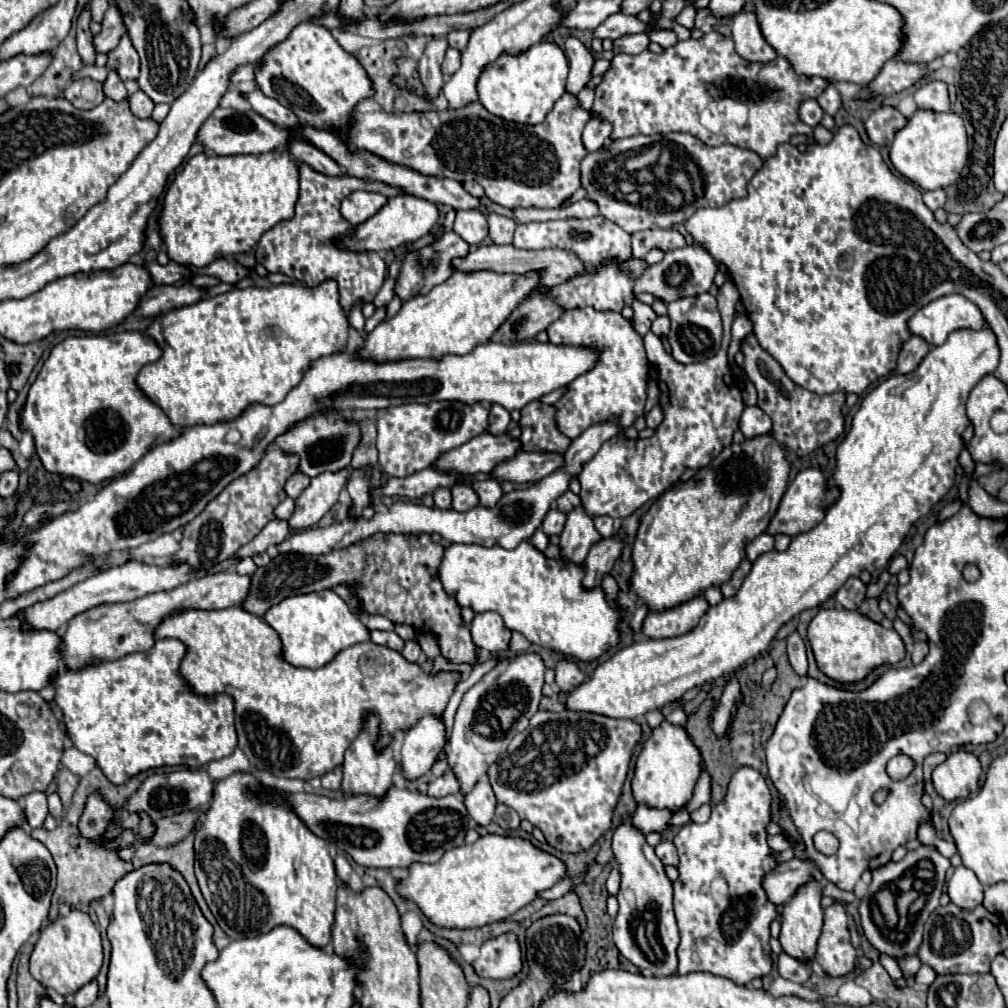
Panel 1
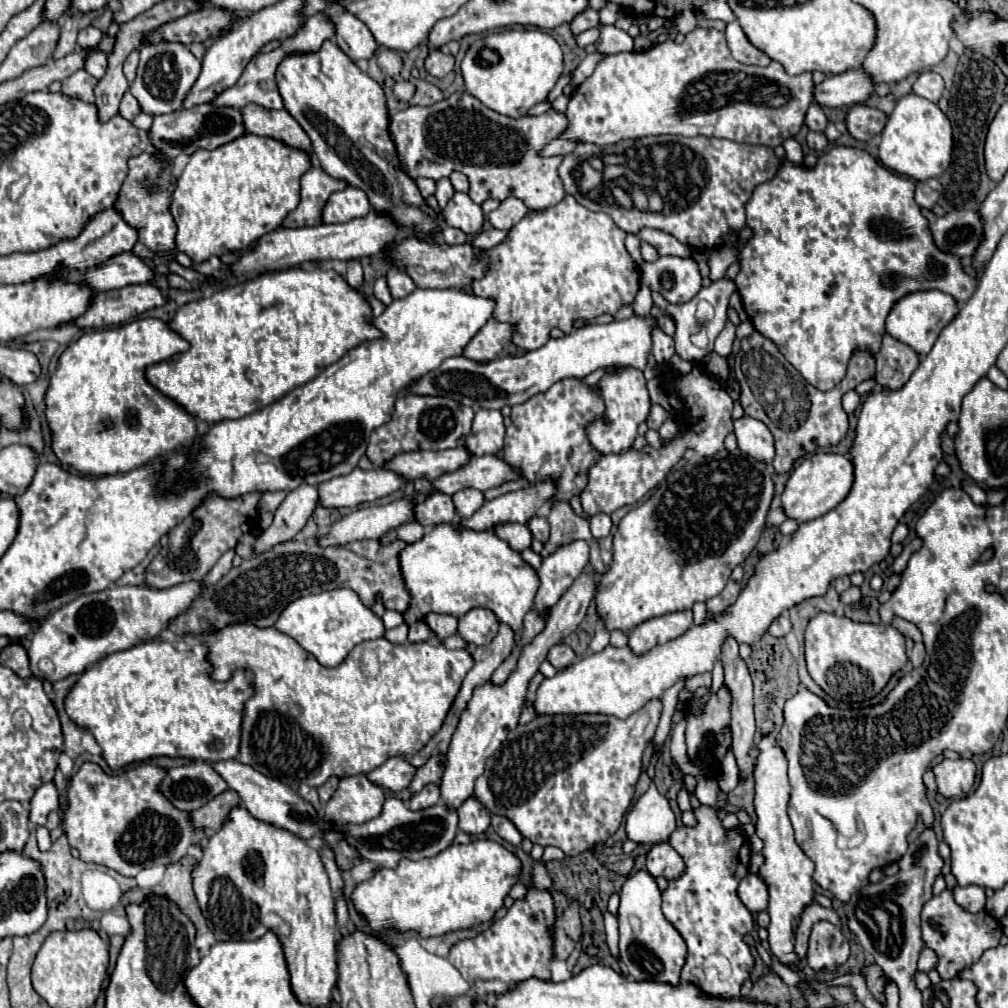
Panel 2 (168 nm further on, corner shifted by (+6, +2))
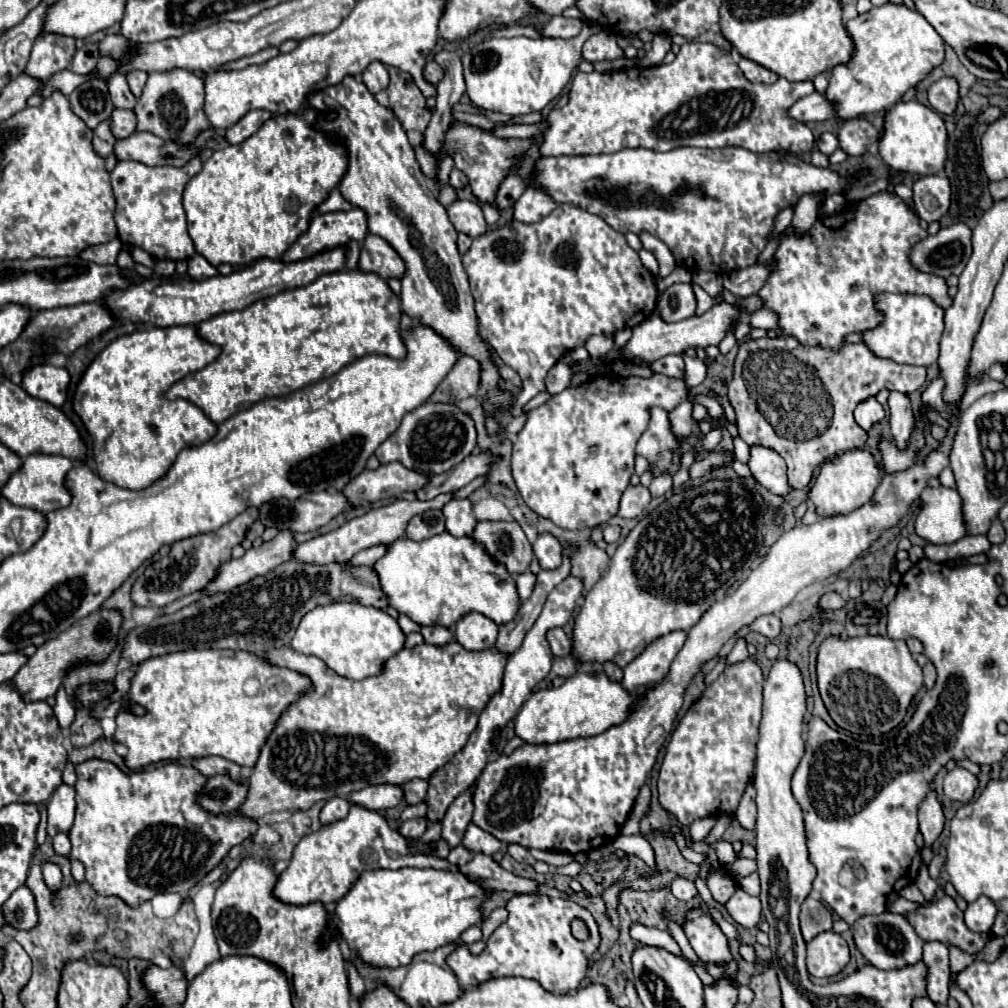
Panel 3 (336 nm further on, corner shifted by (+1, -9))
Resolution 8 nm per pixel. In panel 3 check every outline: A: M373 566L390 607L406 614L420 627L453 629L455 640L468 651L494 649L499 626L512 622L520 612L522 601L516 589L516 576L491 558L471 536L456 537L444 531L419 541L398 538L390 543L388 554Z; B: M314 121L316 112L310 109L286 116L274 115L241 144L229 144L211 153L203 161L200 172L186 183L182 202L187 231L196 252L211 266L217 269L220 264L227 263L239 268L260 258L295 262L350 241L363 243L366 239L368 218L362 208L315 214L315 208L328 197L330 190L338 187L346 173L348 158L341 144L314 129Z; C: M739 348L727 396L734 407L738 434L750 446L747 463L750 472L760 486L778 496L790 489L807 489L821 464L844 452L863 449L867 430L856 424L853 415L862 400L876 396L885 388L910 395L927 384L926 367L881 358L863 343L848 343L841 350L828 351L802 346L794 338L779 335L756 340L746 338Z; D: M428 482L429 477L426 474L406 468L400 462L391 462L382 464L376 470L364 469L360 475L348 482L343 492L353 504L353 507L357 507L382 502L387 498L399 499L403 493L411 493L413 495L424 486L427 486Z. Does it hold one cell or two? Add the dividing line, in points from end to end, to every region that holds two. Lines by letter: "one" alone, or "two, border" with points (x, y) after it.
A: two, border (498, 626), (489, 617), (478, 611), (470, 611), (454, 625), (453, 630)
B: two, border (314, 213), (310, 217), (307, 228), (283, 252), (280, 256), (281, 258)
C: two, border (750, 446), (752, 444), (759, 444), (771, 447), (784, 460), (787, 484), (790, 488)
D: one

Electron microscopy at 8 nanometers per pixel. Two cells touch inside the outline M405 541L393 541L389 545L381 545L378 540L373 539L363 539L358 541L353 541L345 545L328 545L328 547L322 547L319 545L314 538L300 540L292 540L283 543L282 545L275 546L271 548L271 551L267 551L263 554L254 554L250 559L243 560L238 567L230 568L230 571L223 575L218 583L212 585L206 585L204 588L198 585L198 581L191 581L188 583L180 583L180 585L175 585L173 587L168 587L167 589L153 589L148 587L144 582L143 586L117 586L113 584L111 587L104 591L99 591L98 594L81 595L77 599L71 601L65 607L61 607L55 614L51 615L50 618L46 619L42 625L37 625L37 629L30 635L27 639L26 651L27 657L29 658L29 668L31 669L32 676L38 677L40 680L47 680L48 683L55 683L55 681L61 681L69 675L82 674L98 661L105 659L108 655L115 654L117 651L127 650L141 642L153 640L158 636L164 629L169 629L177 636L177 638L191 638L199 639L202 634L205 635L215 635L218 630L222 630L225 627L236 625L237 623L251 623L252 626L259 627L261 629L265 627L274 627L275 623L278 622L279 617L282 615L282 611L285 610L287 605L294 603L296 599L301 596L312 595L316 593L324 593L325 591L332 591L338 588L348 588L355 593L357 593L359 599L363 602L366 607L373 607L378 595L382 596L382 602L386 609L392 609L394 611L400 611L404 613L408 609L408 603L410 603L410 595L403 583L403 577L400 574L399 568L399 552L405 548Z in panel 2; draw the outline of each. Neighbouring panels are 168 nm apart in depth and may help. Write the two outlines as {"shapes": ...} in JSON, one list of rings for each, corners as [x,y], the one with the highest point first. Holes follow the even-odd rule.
{"shapes":[[[[314,538],[300,540],[292,540],[283,543],[282,545],[275,546],[271,548],[271,551],[267,551],[263,554],[254,554],[250,559],[243,560],[238,567],[230,568],[230,571],[223,575],[218,583],[214,583],[212,585],[206,585],[202,588],[202,591],[199,592],[199,596],[196,596],[195,599],[192,600],[192,603],[189,604],[187,611],[181,613],[181,615],[177,615],[174,619],[171,619],[167,624],[167,629],[169,631],[173,631],[173,633],[177,636],[177,638],[191,638],[191,639],[199,639],[202,634],[205,635],[215,635],[218,630],[222,630],[225,627],[236,625],[237,623],[251,623],[252,626],[259,627],[261,629],[265,627],[274,627],[275,623],[278,622],[279,617],[282,615],[282,611],[285,610],[287,605],[294,603],[296,599],[299,599],[301,596],[312,595],[316,593],[324,593],[325,591],[332,591],[333,589],[338,588],[348,588],[355,593],[357,593],[359,599],[363,602],[363,605],[366,607],[373,607],[373,604],[376,601],[376,597],[378,595],[382,596],[382,602],[384,603],[384,607],[386,609],[392,609],[394,611],[400,611],[404,613],[406,609],[408,609],[408,603],[410,603],[410,595],[403,583],[403,577],[400,574],[399,568],[399,552],[405,548],[405,541],[393,541],[393,543],[389,543],[389,545],[381,545],[378,540],[373,539],[363,539],[358,541],[353,541],[351,543],[347,543],[345,545],[328,545],[328,547],[322,547],[319,545]]],[[[198,581],[180,583],[167,589],[153,589],[144,582],[143,586],[113,584],[106,590],[99,591],[98,594],[79,596],[67,606],[58,609],[42,625],[37,625],[37,629],[27,639],[26,651],[32,676],[47,680],[52,684],[69,675],[82,674],[87,668],[117,651],[127,650],[141,642],[153,640],[167,628],[171,619],[187,611],[189,604],[196,596],[199,596],[201,591]]]]}

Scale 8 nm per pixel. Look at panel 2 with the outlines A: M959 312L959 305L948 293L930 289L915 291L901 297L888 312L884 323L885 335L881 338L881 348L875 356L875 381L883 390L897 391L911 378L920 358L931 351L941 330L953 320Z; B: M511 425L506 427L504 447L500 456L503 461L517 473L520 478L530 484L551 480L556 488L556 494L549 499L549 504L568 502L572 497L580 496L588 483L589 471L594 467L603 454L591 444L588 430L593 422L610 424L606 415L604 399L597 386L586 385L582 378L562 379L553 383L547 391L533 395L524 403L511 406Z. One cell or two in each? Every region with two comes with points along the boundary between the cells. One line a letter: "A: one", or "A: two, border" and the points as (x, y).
A: two, border (885, 334), (888, 333), (893, 338), (908, 345), (920, 357)
B: one

